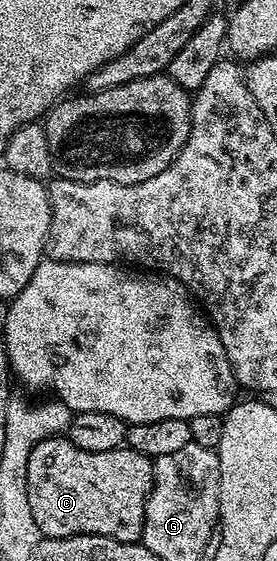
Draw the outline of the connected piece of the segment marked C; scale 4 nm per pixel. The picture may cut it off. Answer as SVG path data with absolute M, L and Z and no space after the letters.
M64 435L49 437L37 441L30 446L28 463L26 464L26 478L28 479L28 503L32 503L32 519L36 519L36 527L43 537L75 537L76 535L100 535L117 541L138 541L142 535L142 516L146 513L146 504L150 498L150 489L154 486L154 462L151 458L132 451L129 447L113 449L112 451L80 451L74 443Z

